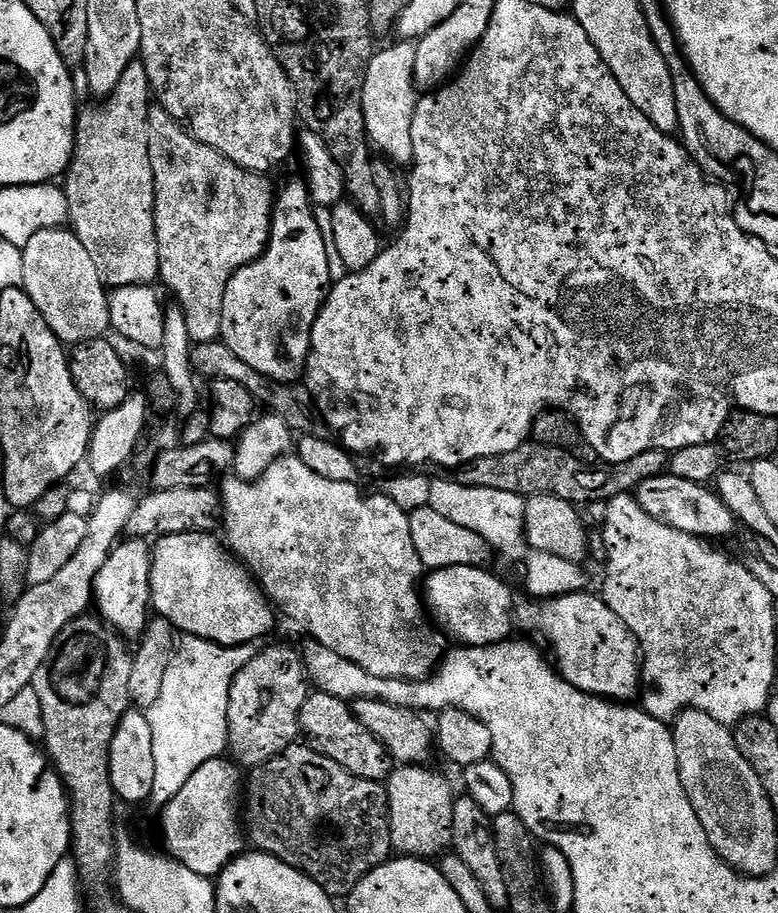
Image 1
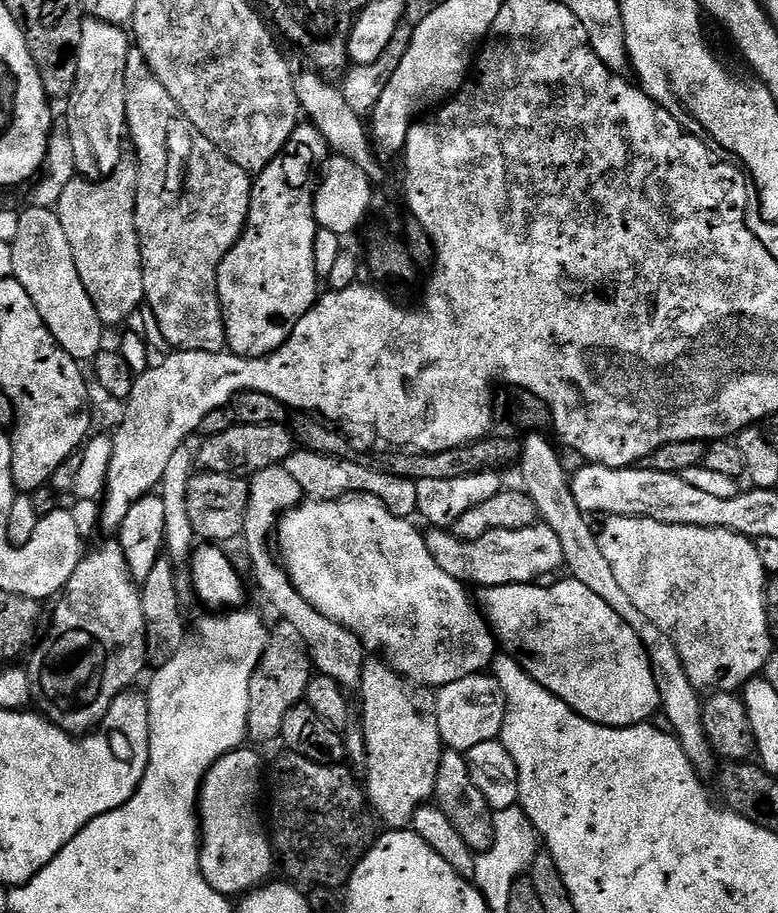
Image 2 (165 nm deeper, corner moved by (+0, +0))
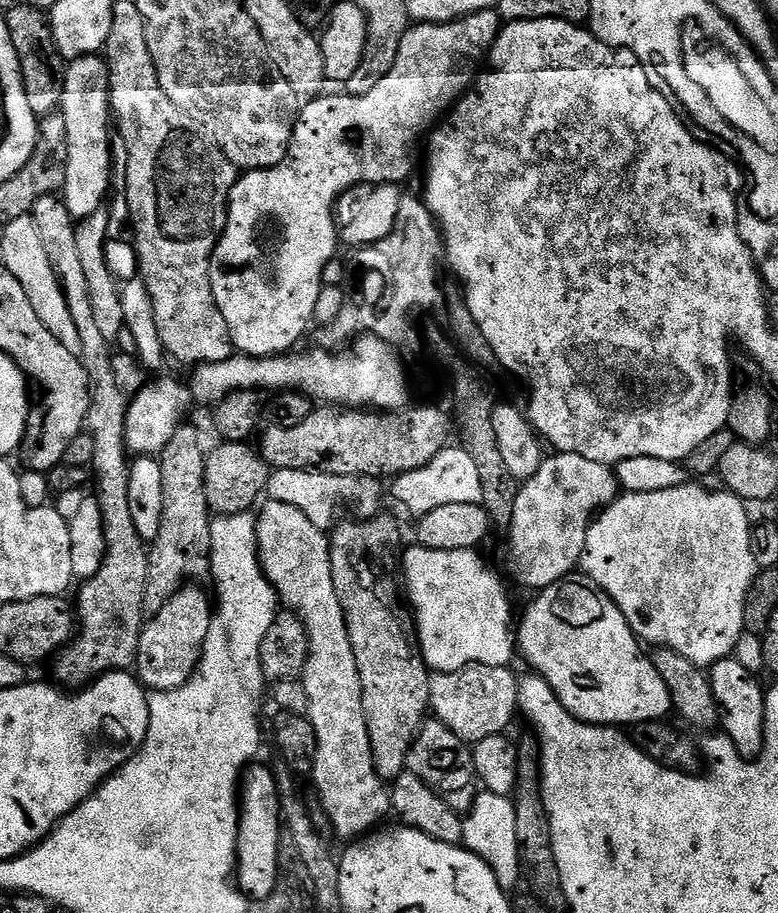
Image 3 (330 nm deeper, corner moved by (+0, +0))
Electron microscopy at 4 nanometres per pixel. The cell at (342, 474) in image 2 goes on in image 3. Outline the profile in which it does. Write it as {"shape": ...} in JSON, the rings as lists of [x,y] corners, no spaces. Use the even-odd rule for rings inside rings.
{"shape":[[[275,469],[269,475],[266,496],[268,500],[277,500],[278,502],[286,502],[286,506],[295,506],[298,510],[302,510],[302,514],[306,514],[306,518],[310,518],[310,522],[314,522],[314,526],[318,526],[322,530],[328,530],[337,523],[340,508],[344,508],[349,504],[353,508],[353,513],[360,516],[371,518],[379,515],[384,504],[384,492],[386,496],[386,488],[383,488],[381,481],[375,476],[339,476],[338,474],[322,474],[321,472],[307,472],[306,470],[282,470]]]}

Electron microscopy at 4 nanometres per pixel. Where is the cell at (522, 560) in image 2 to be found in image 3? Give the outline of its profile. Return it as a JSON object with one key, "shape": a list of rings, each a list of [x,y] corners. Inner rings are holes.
{"shape":[[[556,452],[540,464],[538,474],[523,481],[508,536],[512,576],[528,588],[543,590],[571,577],[584,556],[588,526],[618,495],[615,471],[573,452]]]}

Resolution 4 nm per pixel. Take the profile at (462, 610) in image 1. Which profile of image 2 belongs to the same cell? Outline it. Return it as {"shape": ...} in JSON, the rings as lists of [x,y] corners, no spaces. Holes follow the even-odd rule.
{"shape":[[[563,579],[549,588],[544,582],[480,588],[478,604],[488,617],[497,645],[520,663],[525,674],[590,722],[607,728],[629,728],[651,721],[660,708],[660,695],[638,634],[594,590],[577,580]]]}

